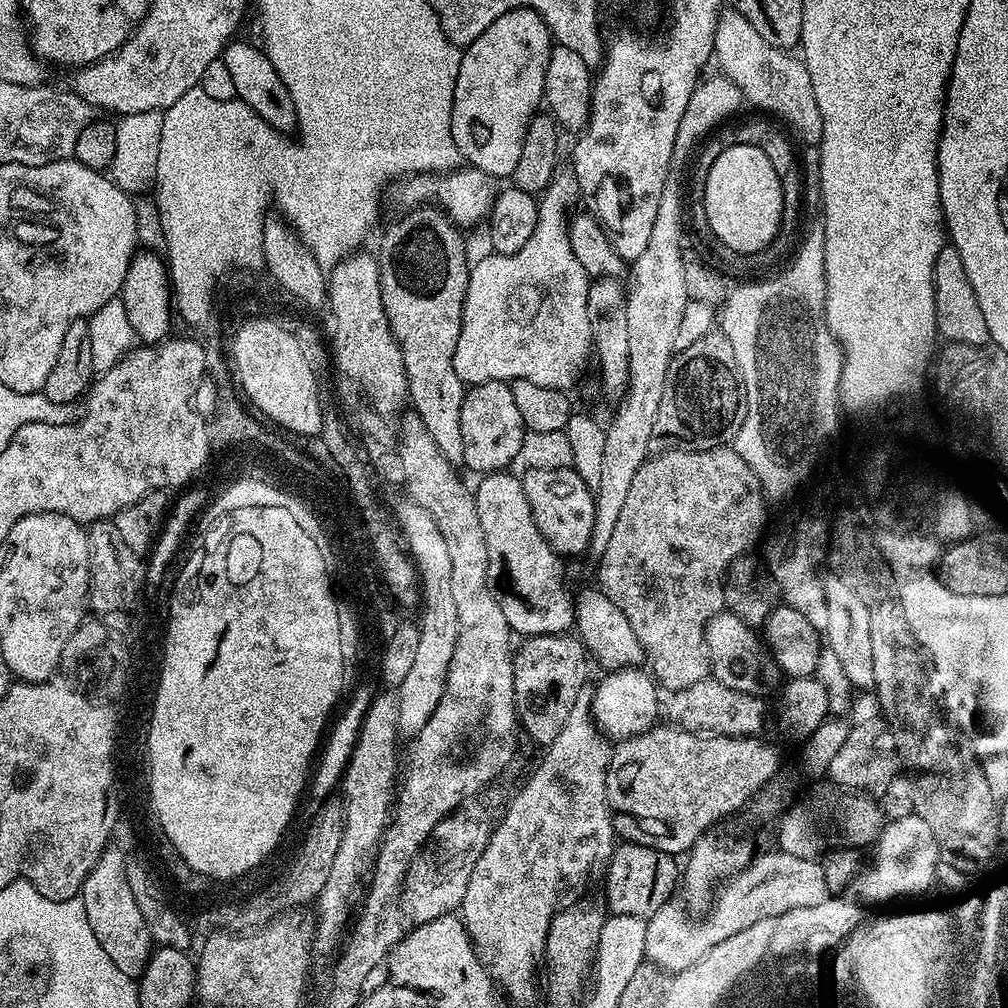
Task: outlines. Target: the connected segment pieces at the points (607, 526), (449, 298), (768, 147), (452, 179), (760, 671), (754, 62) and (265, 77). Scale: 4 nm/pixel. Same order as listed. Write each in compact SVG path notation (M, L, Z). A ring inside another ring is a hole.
M676 174L666 178L662 198L658 202L658 215L650 229L646 250L631 261L632 285L627 285L627 328L630 338L629 382L627 391L619 401L620 409L606 428L606 454L602 458L602 478L594 486L596 497L596 521L587 555L599 558L614 534L618 514L626 499L634 474L649 459L654 418L658 418L658 406L662 403L662 386L666 386L666 370L673 358L674 334L678 330L682 310L689 300L686 294L686 277L682 271L684 261L684 196L680 193L680 180Z
M449 246L446 250L446 258L444 260L444 300L412 300L412 296L416 296L416 288L400 288L400 272L396 272L396 268L400 268L400 264L392 264L392 260L388 260L388 264L380 265L380 284L388 284L388 296L384 300L384 309L386 310L386 318L390 330L394 334L394 338L398 342L398 346L402 350L402 358L406 366L406 378L408 379L408 400L410 401L411 411L416 412L418 418L421 419L425 429L429 431L431 438L434 440L438 450L442 452L445 458L453 466L460 466L464 463L464 451L462 450L462 402L464 401L464 393L466 385L463 380L458 378L458 374L454 370L454 350L458 346L458 334L462 330L462 314L464 313L464 299L466 298L466 290L468 289L468 274L470 271L470 259L462 249L456 246Z
M748 120L745 124L731 124L715 129L714 134L709 135L699 145L698 151L694 156L696 169L692 172L693 182L696 183L696 186L703 185L708 176L710 166L716 161L717 152L723 152L725 148L731 148L734 144L754 146L758 150L762 150L762 154L766 154L766 158L770 158L770 166L774 166L774 170L780 175L780 182L784 185L784 219L782 228L785 233L794 231L796 223L800 220L800 172L796 169L796 156L792 153L793 141L791 139L788 141L775 128L775 126L777 127L775 123L772 123L772 125L767 124L764 120Z
M461 166L443 174L417 172L411 176L397 179L391 185L390 196L392 192L393 198L401 204L401 209L404 210L415 210L421 206L437 204L453 225L476 224L479 220L481 223L492 208L492 199L497 193L497 189L492 188L492 184L494 184L493 177L488 176L482 170L471 166Z
M725 610L710 618L704 628L704 645L711 679L722 682L722 686L730 686L730 690L742 690L742 694L754 694L761 698L768 698L772 691L775 693L781 687L782 673L767 644L753 625L742 622L734 613Z
M728 6L718 18L714 34L714 60L720 63L719 71L738 86L741 97L764 112L773 112L777 121L785 120L796 131L795 139L804 144L819 145L822 138L822 114L818 110L818 98L814 98L814 86L799 55L783 48L775 48L742 14Z
M241 38L233 39L222 53L222 65L228 71L228 80L238 99L250 110L254 110L274 130L285 134L297 131L300 119L294 106L294 98L290 98L290 90L286 90L286 82L274 70L274 62L263 47L247 44Z

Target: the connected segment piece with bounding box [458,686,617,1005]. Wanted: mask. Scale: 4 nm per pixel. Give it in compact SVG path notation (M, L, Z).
M586 686L578 692L574 706L571 707L570 714L565 716L564 725L558 738L554 738L552 744L543 749L544 757L540 760L540 765L532 772L532 777L524 784L524 789L513 798L508 804L508 809L504 812L504 817L500 821L495 821L492 833L489 836L489 844L478 858L474 866L472 875L470 875L469 886L466 887L464 901L461 902L458 912L464 922L464 929L472 938L472 945L476 948L476 957L480 959L484 969L492 978L492 983L497 985L499 991L513 1005L528 1004L536 996L536 967L541 967L542 957L544 956L544 944L548 941L548 931L552 925L552 918L558 911L558 905L561 903L560 891L564 884L584 884L592 876L592 871L603 869L612 856L614 841L617 835L612 829L612 812L608 809L608 799L606 798L606 770L608 769L608 758L610 755L610 744L603 736L603 733L596 726L592 717L592 694L593 689Z

